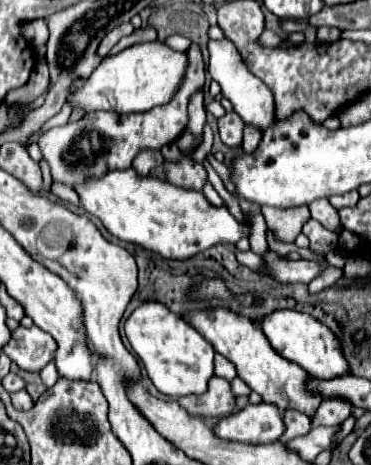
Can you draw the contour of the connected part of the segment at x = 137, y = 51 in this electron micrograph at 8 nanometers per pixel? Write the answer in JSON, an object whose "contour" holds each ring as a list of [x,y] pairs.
{"contour":[[[143,42],[125,48],[123,52],[103,58],[87,78],[75,78],[69,86],[67,102],[71,108],[81,108],[85,114],[95,110],[111,110],[117,114],[145,112],[171,100],[181,76],[187,68],[185,52],[175,52],[163,42]]]}

